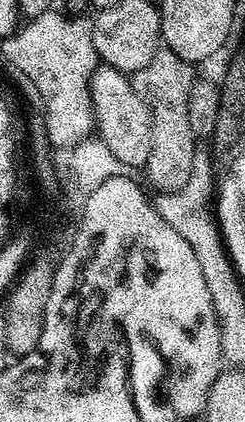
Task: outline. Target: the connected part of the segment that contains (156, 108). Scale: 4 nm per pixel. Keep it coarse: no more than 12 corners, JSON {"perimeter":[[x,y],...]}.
{"perimeter":[[160,50],[130,73],[149,106],[146,183],[178,194],[197,137],[188,121],[196,69]]}

